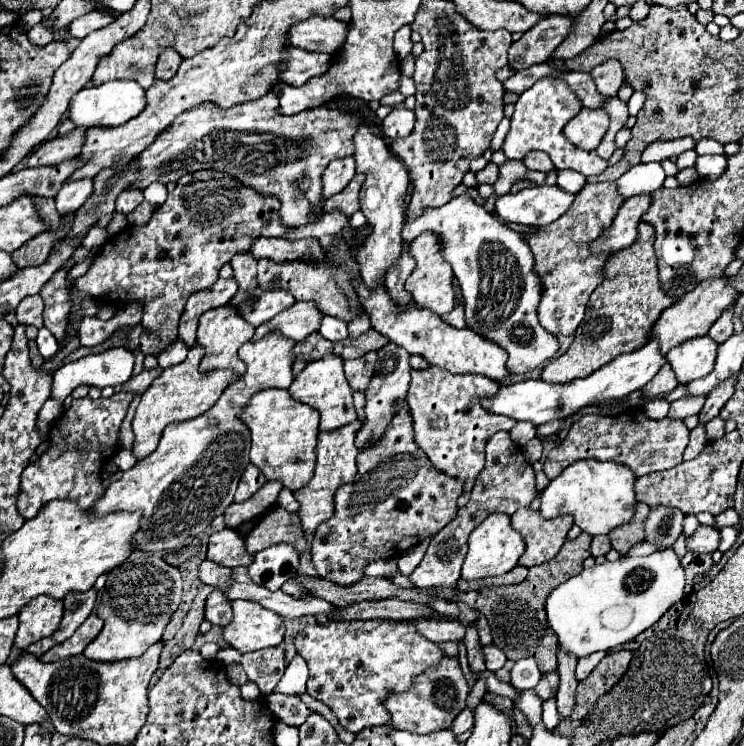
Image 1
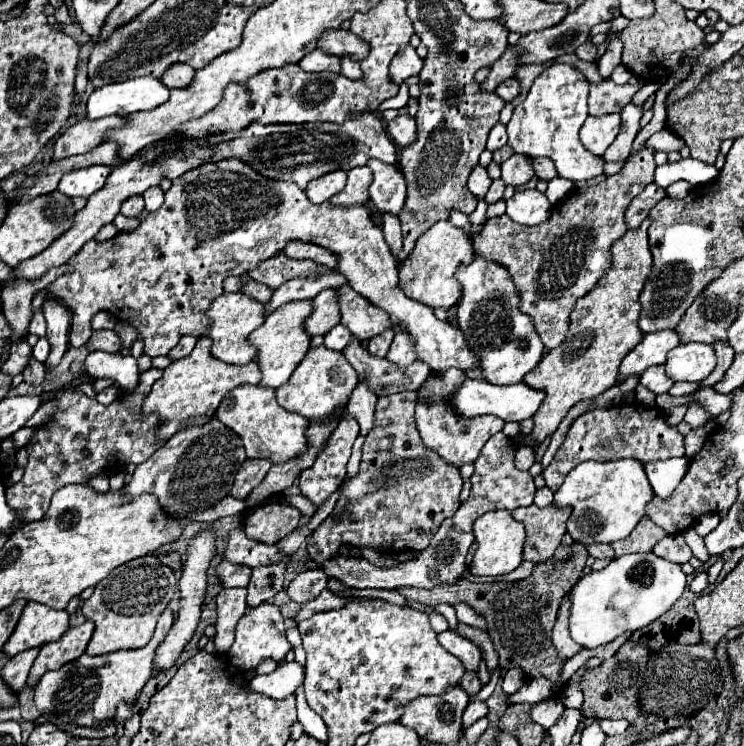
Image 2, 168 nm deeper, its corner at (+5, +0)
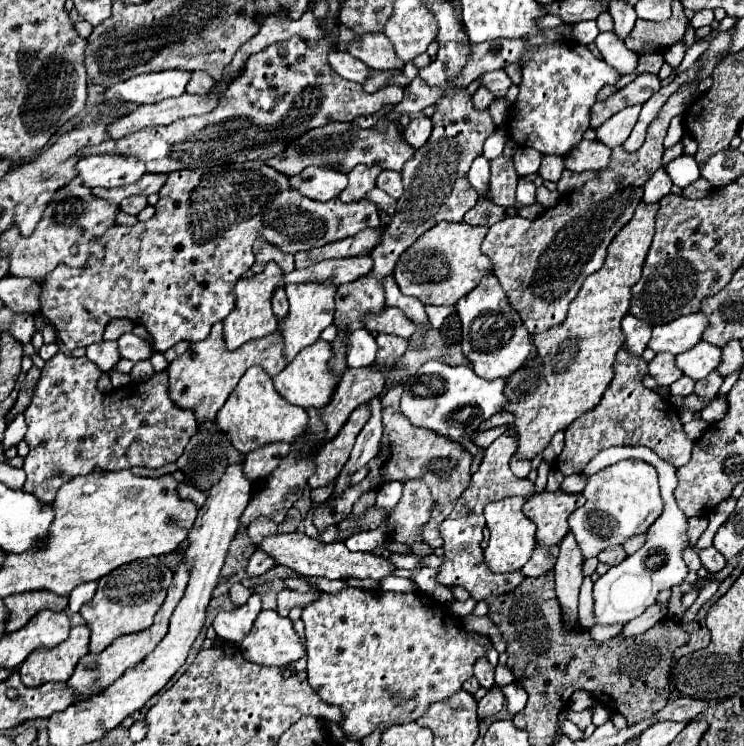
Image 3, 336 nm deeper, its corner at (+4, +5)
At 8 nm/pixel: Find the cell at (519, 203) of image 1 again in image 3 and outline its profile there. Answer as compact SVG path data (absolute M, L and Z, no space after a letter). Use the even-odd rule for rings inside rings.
M519 178L519 184L517 184L517 202L527 206L527 204L533 204L535 202L535 184L525 180L525 178Z

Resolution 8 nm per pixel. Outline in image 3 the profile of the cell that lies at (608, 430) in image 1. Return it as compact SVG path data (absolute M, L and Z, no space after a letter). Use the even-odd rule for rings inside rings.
M621 346L613 370L615 378L607 388L601 404L589 414L577 418L565 430L565 448L555 460L555 468L561 470L565 476L581 474L595 454L611 446L647 446L659 458L671 462L671 466L685 466L691 458L693 440L689 440L689 436L683 432L677 406L643 386L643 376L649 374L647 362L641 356L629 354L625 346Z

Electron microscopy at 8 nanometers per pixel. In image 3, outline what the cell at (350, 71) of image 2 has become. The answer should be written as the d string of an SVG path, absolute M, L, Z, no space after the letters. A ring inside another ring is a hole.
M375 70L375 72L371 74L371 78L363 84L363 90L369 92L369 94L377 92L377 90L385 84L385 80L387 80L391 74L393 74L393 72L379 72L379 70Z

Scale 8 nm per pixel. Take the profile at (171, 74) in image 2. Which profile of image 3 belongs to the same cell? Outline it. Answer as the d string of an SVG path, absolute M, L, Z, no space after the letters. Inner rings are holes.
M193 72L193 78L187 84L187 92L191 92L191 94L207 94L213 88L215 88L215 80L211 76L207 76L205 72Z

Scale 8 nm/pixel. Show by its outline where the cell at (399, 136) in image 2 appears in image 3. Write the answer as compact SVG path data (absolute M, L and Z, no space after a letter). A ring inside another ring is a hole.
M425 116L413 118L411 124L403 130L403 136L413 148L421 148L427 142L427 138L431 136L431 130L433 130L433 124L429 118L425 118Z

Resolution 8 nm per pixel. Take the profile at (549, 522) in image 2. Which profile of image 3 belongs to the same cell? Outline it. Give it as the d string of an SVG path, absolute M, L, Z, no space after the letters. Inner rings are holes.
M563 490L531 496L523 506L523 514L537 524L537 544L559 544L569 532L569 514L583 504L583 494L567 494Z

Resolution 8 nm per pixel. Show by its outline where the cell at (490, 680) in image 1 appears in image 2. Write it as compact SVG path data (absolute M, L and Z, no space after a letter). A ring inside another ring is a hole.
M548 699L544 703L534 705L530 717L544 729L550 729L558 721L558 715L562 715L562 711L564 711L564 705L558 699Z

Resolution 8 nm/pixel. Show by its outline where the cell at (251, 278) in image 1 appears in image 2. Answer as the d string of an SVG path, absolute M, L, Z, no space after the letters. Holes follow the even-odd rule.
M248 273L240 275L240 281L242 281L242 289L240 289L242 293L250 295L252 299L256 299L256 301L260 301L260 303L266 303L266 299L270 299L272 289L268 289L266 285L262 285L262 283L254 281Z

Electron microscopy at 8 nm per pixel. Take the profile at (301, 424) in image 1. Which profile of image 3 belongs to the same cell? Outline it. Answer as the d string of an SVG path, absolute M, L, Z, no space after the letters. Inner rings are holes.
M251 366L223 408L217 412L217 426L231 438L231 444L241 454L249 454L251 450L269 442L295 442L295 438L299 438L307 426L307 412L301 406L289 404L275 390L269 374L261 366Z

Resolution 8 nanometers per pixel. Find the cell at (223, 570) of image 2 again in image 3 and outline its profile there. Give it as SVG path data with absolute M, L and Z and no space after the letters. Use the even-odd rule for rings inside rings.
M257 550L257 552L251 556L249 564L247 564L247 574L249 574L249 576L259 576L259 574L269 572L269 570L275 568L275 566L277 566L275 558L271 558L271 556L269 556L267 552L263 552L263 550Z

